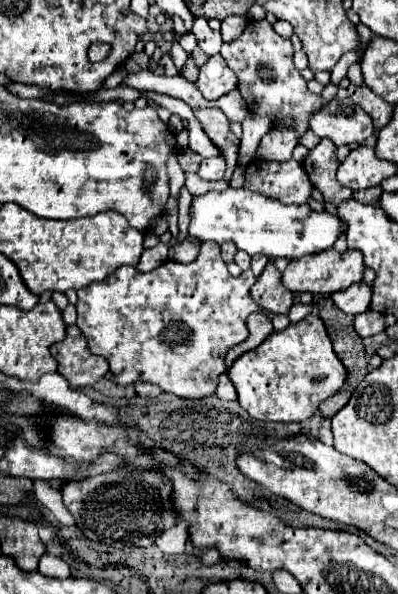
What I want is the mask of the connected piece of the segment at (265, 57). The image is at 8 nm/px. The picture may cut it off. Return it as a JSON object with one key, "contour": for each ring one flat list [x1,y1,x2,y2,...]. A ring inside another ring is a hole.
{"contour":[[267,20,249,22,239,38,221,46,221,56,239,78,239,92,247,104,247,110,259,116,271,116,273,122,293,118,291,128,297,132,297,136,303,136,309,130,309,116,327,104,323,96,307,90,305,78,293,66,291,40,279,36]]}

